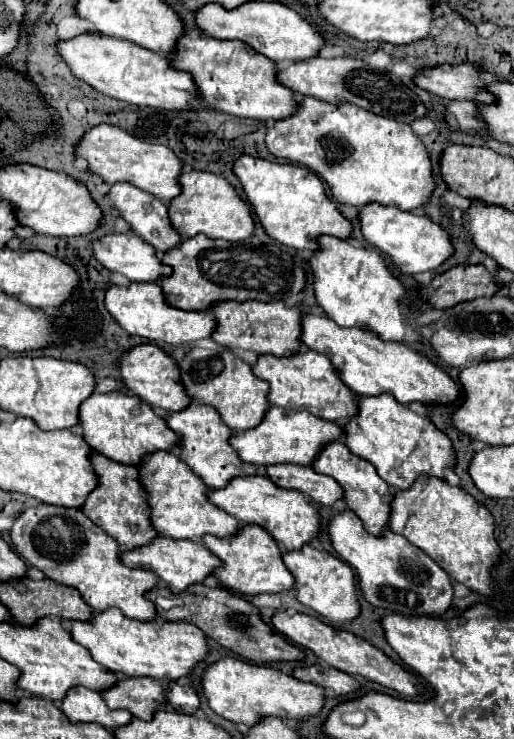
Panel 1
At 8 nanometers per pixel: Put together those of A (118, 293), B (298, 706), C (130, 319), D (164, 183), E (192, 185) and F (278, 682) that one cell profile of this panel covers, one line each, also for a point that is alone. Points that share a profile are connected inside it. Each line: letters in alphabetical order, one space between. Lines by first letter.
A C
B F
D
E

